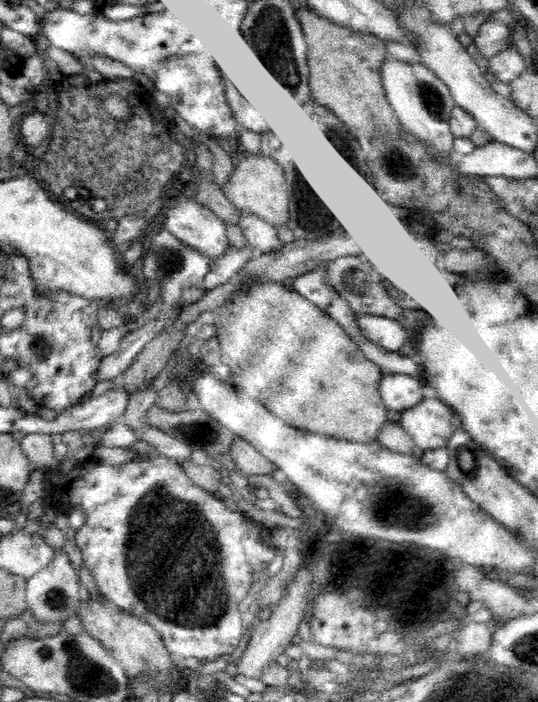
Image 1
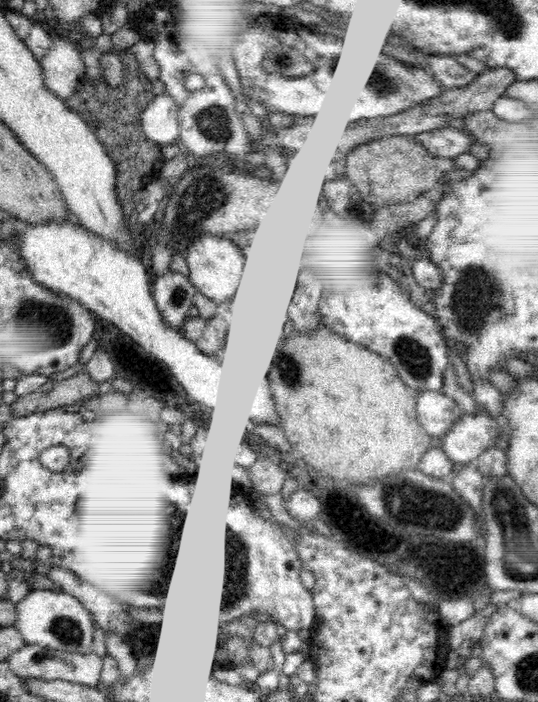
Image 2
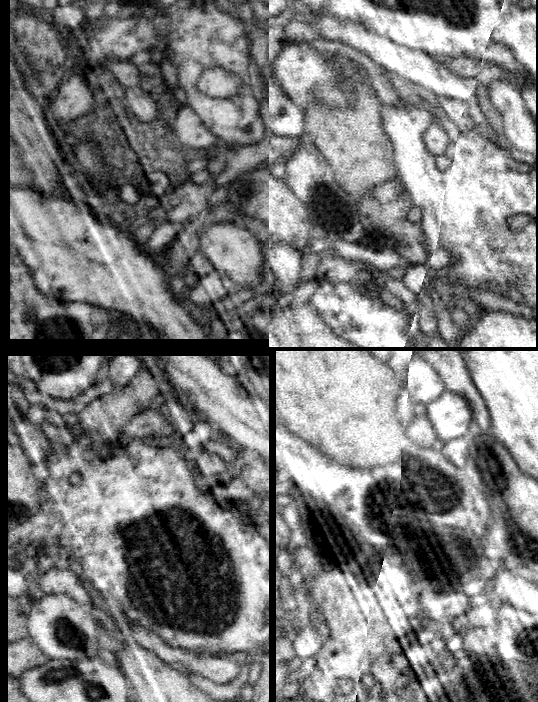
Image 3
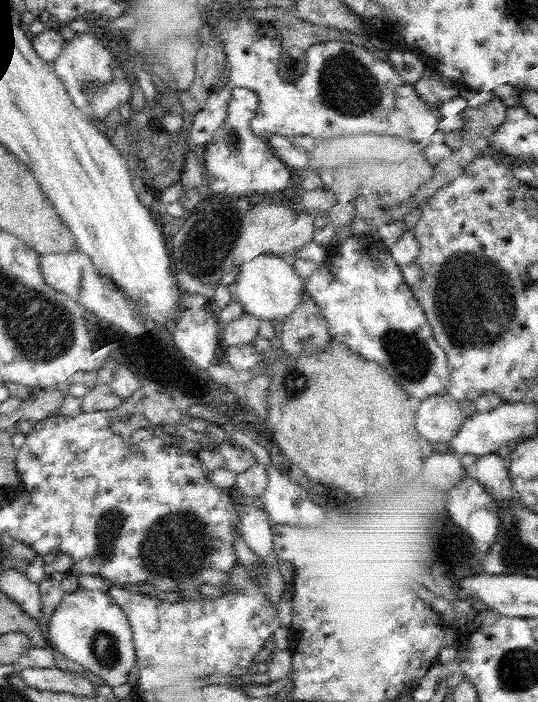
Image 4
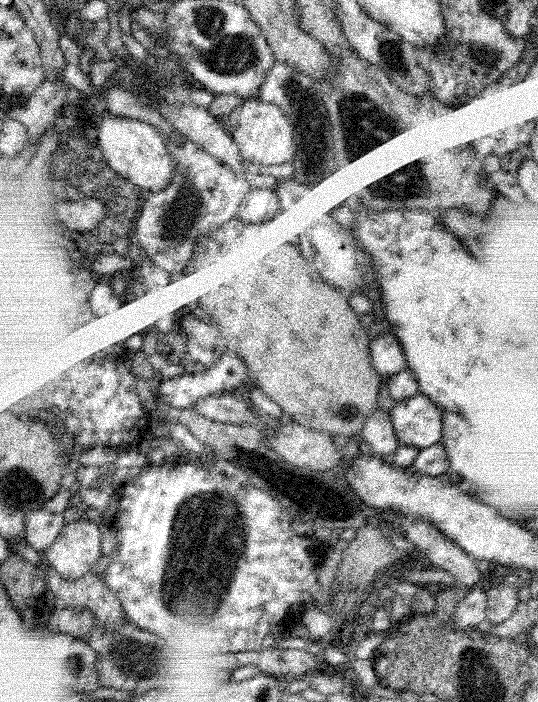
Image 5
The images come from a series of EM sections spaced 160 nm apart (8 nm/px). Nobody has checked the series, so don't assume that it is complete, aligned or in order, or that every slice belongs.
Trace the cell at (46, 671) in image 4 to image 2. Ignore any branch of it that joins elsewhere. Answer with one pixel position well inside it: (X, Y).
(90, 701)

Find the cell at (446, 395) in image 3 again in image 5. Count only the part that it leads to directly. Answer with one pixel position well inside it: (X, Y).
(419, 423)

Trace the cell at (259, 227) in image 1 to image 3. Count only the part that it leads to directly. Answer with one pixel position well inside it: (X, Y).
(285, 260)

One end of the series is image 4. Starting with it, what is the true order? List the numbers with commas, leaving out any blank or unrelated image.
4, 2, 3, 1, 5

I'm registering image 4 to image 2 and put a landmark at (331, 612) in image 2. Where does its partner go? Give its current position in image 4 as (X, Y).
(320, 600)

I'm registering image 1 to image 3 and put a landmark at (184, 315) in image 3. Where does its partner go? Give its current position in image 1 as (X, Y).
(171, 319)

